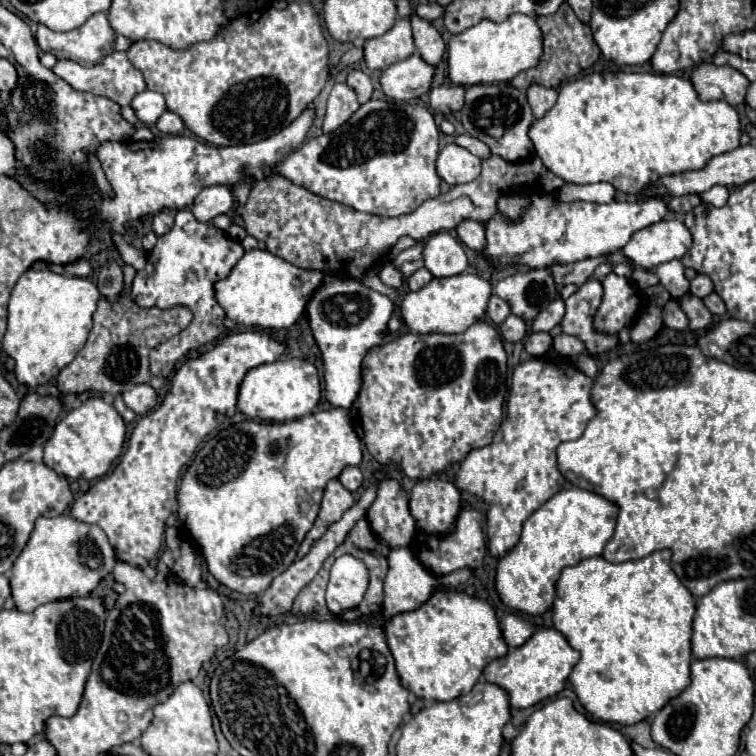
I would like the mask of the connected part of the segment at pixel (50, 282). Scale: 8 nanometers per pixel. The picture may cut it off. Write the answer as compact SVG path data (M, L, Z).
M27 270L19 278L9 298L7 332L1 342L3 350L15 360L19 384L29 388L47 384L77 356L91 330L97 300L99 290L87 278L59 276L51 270Z

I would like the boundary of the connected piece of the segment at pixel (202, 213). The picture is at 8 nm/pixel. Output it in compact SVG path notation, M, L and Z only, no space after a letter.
M207 186L191 204L191 212L199 222L209 222L217 214L227 214L233 208L233 194L229 186Z

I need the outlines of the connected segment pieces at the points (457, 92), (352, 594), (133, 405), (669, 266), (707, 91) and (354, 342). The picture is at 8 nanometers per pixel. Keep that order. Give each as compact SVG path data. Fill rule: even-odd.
M441 84L441 86L431 90L429 105L433 111L439 110L443 114L451 114L451 112L457 112L461 108L463 96L465 96L465 88L463 86Z
M338 558L331 568L327 586L327 608L331 610L331 614L343 614L345 610L357 608L369 584L367 576L349 576L345 558Z
M135 384L131 390L123 392L123 402L127 408L131 408L135 414L143 416L157 404L157 392L149 384Z
M671 260L671 262L665 262L665 264L655 268L655 274L659 276L659 282L669 290L673 300L677 300L677 298L681 298L683 294L689 292L689 280L685 278L683 270L685 268L679 260Z
M703 62L693 68L691 84L701 100L723 100L737 106L745 100L745 90L749 80L731 66L717 66L713 62Z
M325 278L307 304L309 326L321 350L325 398L331 406L349 408L361 388L361 360L369 348L379 346L387 332L393 302L357 280Z

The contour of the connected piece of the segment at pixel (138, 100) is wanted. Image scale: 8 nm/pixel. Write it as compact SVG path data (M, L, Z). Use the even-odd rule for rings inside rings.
M143 90L133 98L131 108L135 110L141 124L151 126L151 124L155 124L159 120L161 112L165 112L165 98L159 92Z

